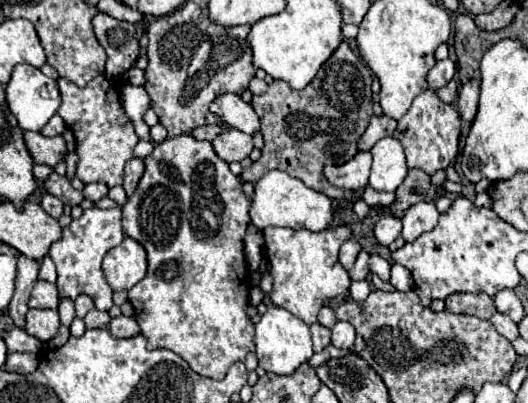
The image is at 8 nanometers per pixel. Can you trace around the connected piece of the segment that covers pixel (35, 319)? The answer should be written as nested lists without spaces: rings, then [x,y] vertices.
[[[29,309],[25,317],[25,331],[39,341],[49,341],[57,335],[59,313],[53,309]]]

